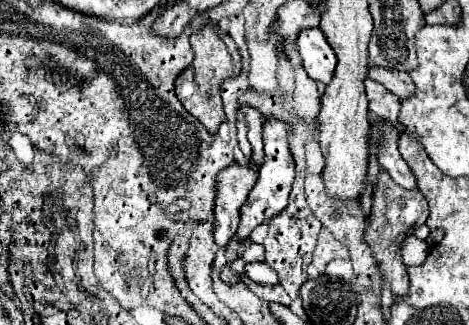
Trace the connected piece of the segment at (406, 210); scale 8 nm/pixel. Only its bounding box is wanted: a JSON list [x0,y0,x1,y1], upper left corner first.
[364,170,428,296]

